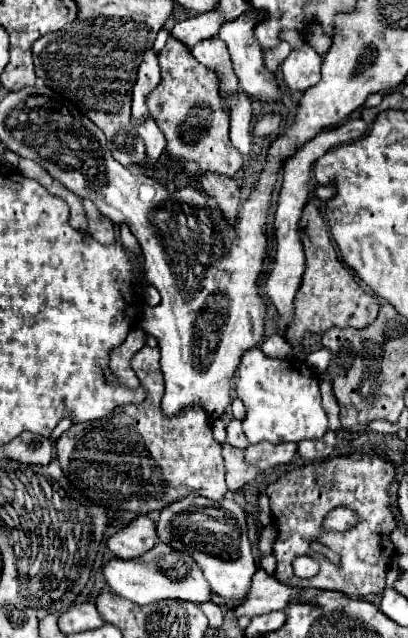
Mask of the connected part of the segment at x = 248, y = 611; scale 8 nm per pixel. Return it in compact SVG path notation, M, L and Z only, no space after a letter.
M260 568L252 580L252 592L248 594L248 600L244 600L234 610L234 614L254 618L260 614L268 614L272 610L284 610L288 604L298 602L300 594L302 594L302 590L280 584L276 578L268 576Z

